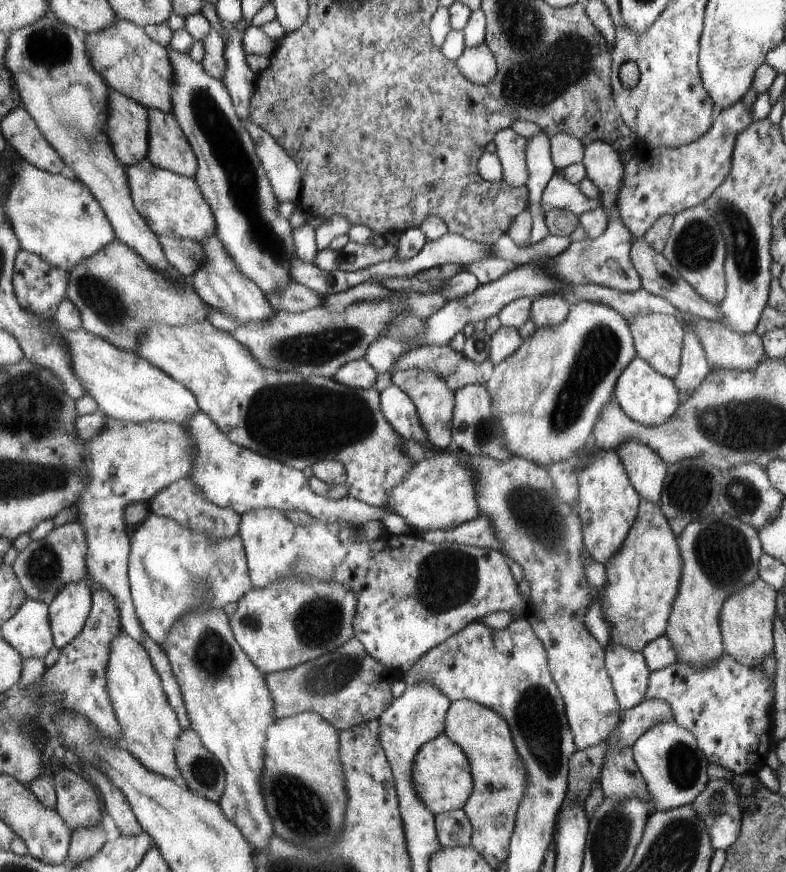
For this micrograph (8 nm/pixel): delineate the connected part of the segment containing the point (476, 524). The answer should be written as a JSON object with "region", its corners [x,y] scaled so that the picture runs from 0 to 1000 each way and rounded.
{"region":[[[611,592],[573,608],[542,609],[533,612],[533,615],[546,623],[603,625],[606,627],[631,630],[637,633],[637,626],[627,610],[628,608],[621,595]]]}

